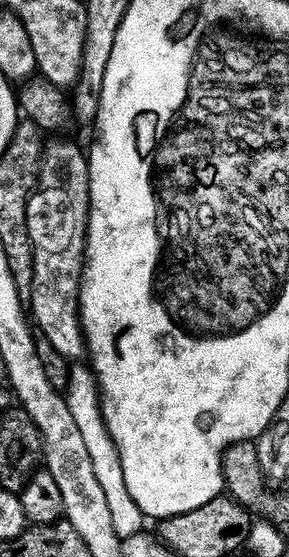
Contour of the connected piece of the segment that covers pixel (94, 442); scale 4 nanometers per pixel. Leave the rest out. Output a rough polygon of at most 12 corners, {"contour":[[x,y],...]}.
{"contour":[[87,363],[71,365],[66,397],[121,538],[145,527]]}

